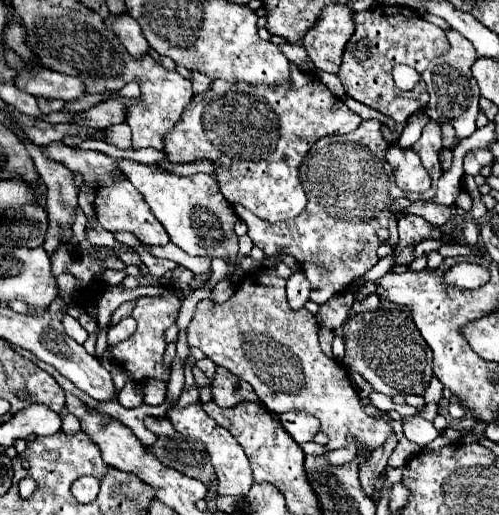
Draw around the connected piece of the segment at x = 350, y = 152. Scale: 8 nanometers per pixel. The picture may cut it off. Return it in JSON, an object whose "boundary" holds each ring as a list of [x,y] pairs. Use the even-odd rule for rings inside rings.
{"boundary":[[[369,119],[363,121],[355,131],[347,135],[331,135],[319,139],[299,167],[299,177],[303,183],[303,191],[307,195],[307,207],[301,215],[281,223],[269,223],[259,219],[243,205],[233,205],[239,219],[243,219],[249,227],[247,235],[253,243],[271,257],[275,251],[291,253],[303,267],[309,283],[311,283],[311,301],[323,305],[337,293],[349,289],[353,279],[367,273],[377,261],[377,249],[381,245],[395,247],[397,245],[397,215],[399,213],[415,213],[427,219],[431,225],[445,225],[451,217],[451,207],[435,203],[437,193],[437,179],[443,173],[439,163],[439,153],[443,149],[441,143],[441,125],[429,121],[423,127],[421,139],[413,145],[413,151],[419,151],[423,167],[427,167],[429,175],[433,177],[433,187],[425,193],[411,193],[405,195],[395,185],[395,175],[385,159],[389,143],[383,137],[381,121]],[[401,197],[411,201],[409,207],[401,211],[393,211],[393,203]],[[379,229],[389,231],[389,239],[381,241],[377,237]]]}

